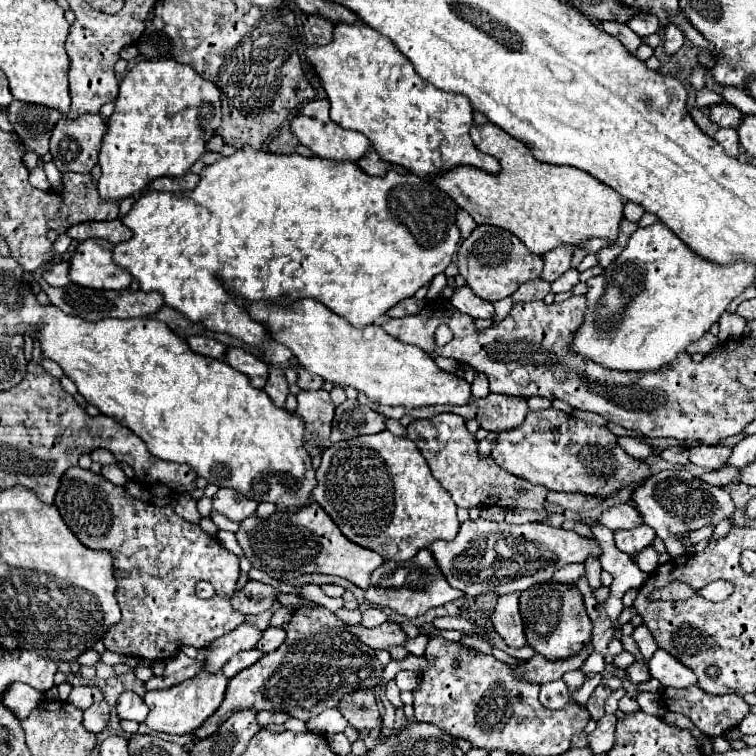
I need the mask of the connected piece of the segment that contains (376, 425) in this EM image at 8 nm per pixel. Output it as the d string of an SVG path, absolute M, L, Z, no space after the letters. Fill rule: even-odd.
M347 399L335 409L331 441L337 443L343 439L353 439L353 437L385 431L385 421L387 421L385 415L357 403L355 399Z

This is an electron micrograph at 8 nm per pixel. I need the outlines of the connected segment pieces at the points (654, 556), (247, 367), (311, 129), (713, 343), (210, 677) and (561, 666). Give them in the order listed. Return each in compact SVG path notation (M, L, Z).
M645 547L641 553L637 553L637 565L641 571L645 573L653 573L657 569L657 559L659 559L659 553L653 549L653 547Z
M227 347L227 351L225 351L225 363L229 363L239 373L247 375L253 387L261 389L265 385L265 379L267 379L267 373L269 373L267 363L263 363L261 359L249 355L247 351L237 349L237 347Z
M315 99L315 101L309 101L307 105L303 105L299 115L293 117L291 129L299 137L299 141L305 147L309 147L317 157L325 157L325 159L333 159L333 161L357 161L369 149L369 139L365 139L365 135L361 135L357 131L345 131L343 127L337 127L329 119L329 101L327 99Z
M705 333L703 337L699 337L697 341L693 341L689 347L687 347L687 351L693 355L693 353L709 353L709 351L713 351L715 347L719 345L719 339L715 337L715 335L711 335L711 333Z
M201 671L195 677L179 683L179 685L173 685L169 689L149 691L145 695L145 703L149 707L145 725L153 731L161 731L161 733L169 733L169 735L193 733L209 715L213 715L217 711L217 707L221 705L223 697L225 697L225 689L227 689L227 677L223 675L223 671L217 671L217 673Z
M587 643L587 647L583 651L579 651L577 655L571 655L571 657L559 659L559 661L551 661L551 659L537 653L529 661L525 661L523 665L517 665L515 675L525 681L539 683L539 685L547 683L547 681L555 681L555 679L561 679L565 671L579 669L591 653L593 653L593 643Z

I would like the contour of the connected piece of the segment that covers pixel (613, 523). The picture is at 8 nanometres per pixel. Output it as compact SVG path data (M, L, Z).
M629 503L623 505L613 505L609 509L605 509L599 519L601 525L609 527L611 531L617 529L629 529L629 527L637 527L637 523L641 523L641 515L637 515L637 509Z

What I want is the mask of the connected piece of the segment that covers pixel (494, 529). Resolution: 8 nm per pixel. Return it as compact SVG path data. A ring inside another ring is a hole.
M467 519L453 541L433 541L433 553L441 573L451 587L463 591L467 597L483 593L521 593L535 583L551 581L553 573L567 563L585 563L589 557L599 557L601 547L591 537L581 537L575 531L557 529L545 523L507 525L485 519Z

